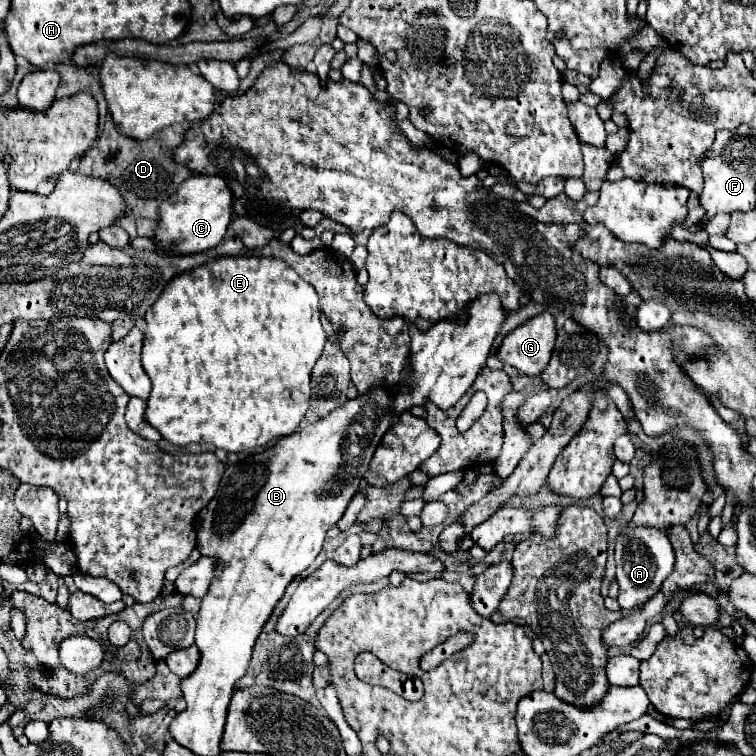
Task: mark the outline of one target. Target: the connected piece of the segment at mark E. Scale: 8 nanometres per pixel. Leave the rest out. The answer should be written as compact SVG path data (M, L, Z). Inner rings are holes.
M223 255L221 259L215 257L205 265L199 265L195 269L183 271L175 279L167 283L167 287L161 291L153 307L147 311L145 321L145 339L143 339L143 369L149 375L153 389L147 401L147 411L145 411L145 421L151 423L163 439L175 443L175 445L189 445L189 443L213 443L219 449L225 451L245 451L253 447L263 447L265 443L291 435L307 407L309 407L309 397L311 397L311 385L309 385L309 375L313 365L317 363L323 347L325 347L325 331L321 327L321 311L317 303L317 293L311 285L307 285L283 259L279 257L265 257L265 255Z

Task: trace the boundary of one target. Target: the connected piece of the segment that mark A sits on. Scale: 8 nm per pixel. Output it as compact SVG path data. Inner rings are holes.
M623 525L615 543L615 563L617 563L617 583L619 583L619 605L623 611L633 611L641 607L651 595L661 589L661 583L673 571L675 553L667 535L655 527L633 527ZM631 543L639 545L631 545ZM637 547L637 549L633 549ZM641 547L641 549L639 549Z

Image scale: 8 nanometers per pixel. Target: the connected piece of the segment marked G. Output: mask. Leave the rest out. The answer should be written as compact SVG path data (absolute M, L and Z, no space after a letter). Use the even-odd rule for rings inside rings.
M549 311L513 329L501 343L497 357L523 375L541 375L555 347L555 319Z

